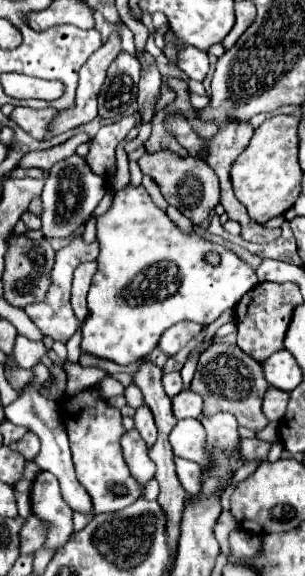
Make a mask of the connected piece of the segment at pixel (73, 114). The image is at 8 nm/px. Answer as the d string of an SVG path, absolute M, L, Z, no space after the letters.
M113 34L101 46L101 50L97 50L97 54L93 54L89 62L85 62L85 66L79 70L79 86L77 86L75 104L55 114L55 118L47 126L51 136L83 126L97 116L97 94L105 82L109 62L113 62L113 58L117 58L121 50L119 44L121 44L119 34Z

